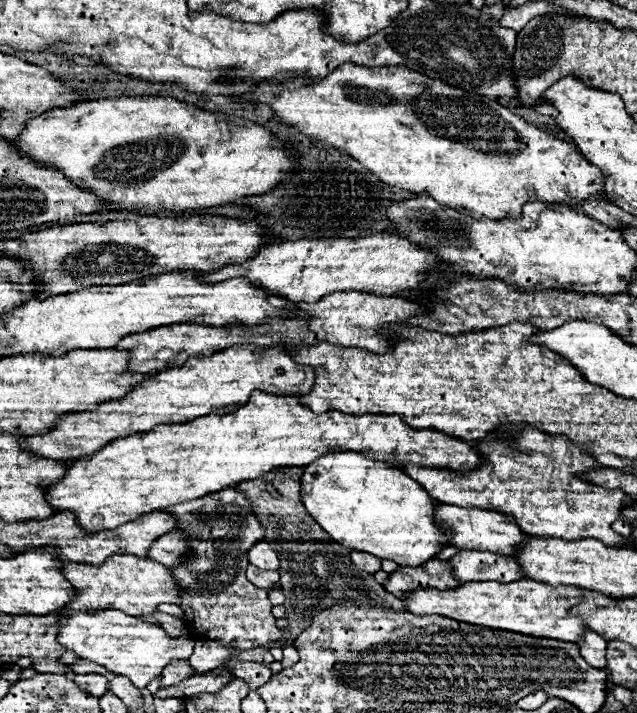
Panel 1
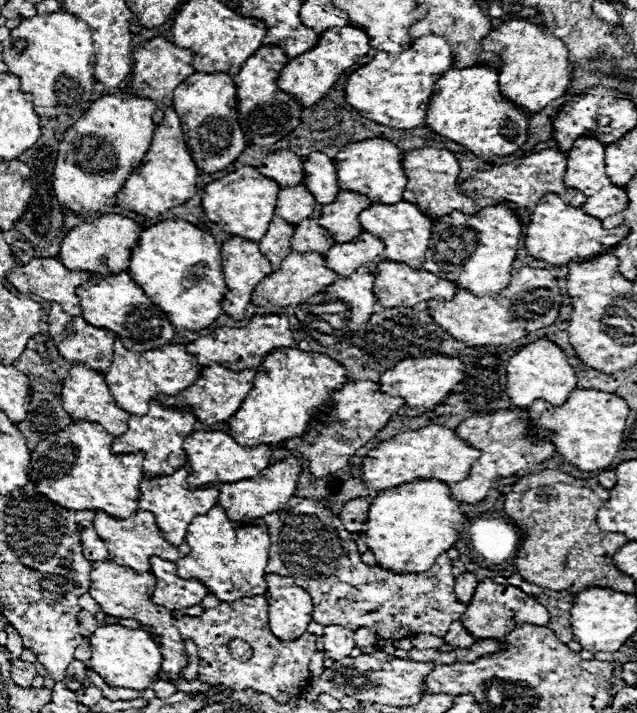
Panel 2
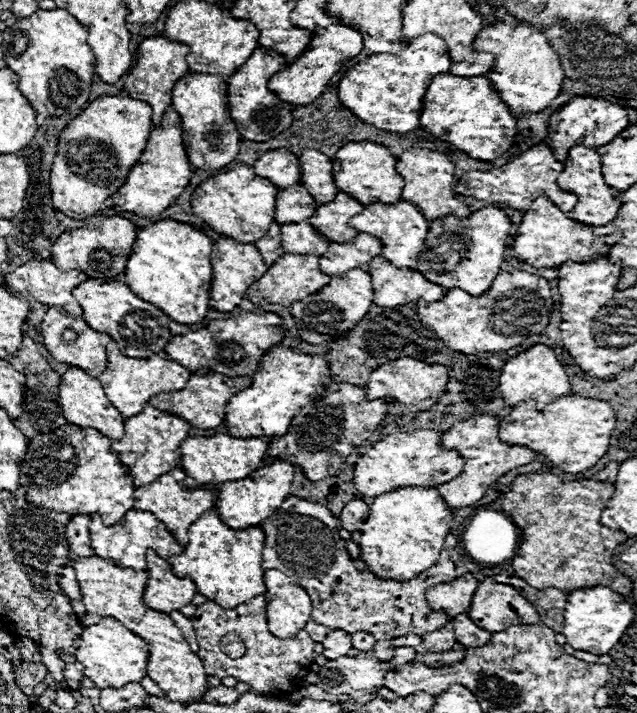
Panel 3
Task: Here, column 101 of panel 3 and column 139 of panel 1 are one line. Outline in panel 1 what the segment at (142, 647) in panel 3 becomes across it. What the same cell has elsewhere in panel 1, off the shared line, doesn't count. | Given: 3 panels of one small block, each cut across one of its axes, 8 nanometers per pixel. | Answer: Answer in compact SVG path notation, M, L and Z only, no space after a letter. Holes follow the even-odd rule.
M112 608L96 610L96 612L70 610L66 614L60 614L58 642L66 650L78 654L80 658L106 666L114 674L126 676L136 688L146 688L146 684L152 678L162 674L166 664L170 664L176 658L188 660L190 654L194 652L194 640L184 636L172 638L160 626L142 622L134 616L128 616Z

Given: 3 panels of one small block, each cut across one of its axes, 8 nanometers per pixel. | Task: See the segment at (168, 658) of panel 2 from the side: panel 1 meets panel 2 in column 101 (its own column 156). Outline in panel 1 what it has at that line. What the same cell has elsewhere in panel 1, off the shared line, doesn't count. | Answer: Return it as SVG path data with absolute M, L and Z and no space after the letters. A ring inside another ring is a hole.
M132 554L110 556L104 564L98 566L68 562L66 566L62 566L62 574L66 574L66 580L76 590L76 596L74 600L70 600L68 608L84 612L114 608L130 616L144 616L156 612L158 604L174 604L180 592L178 584L174 582L166 566L150 558L138 558Z

